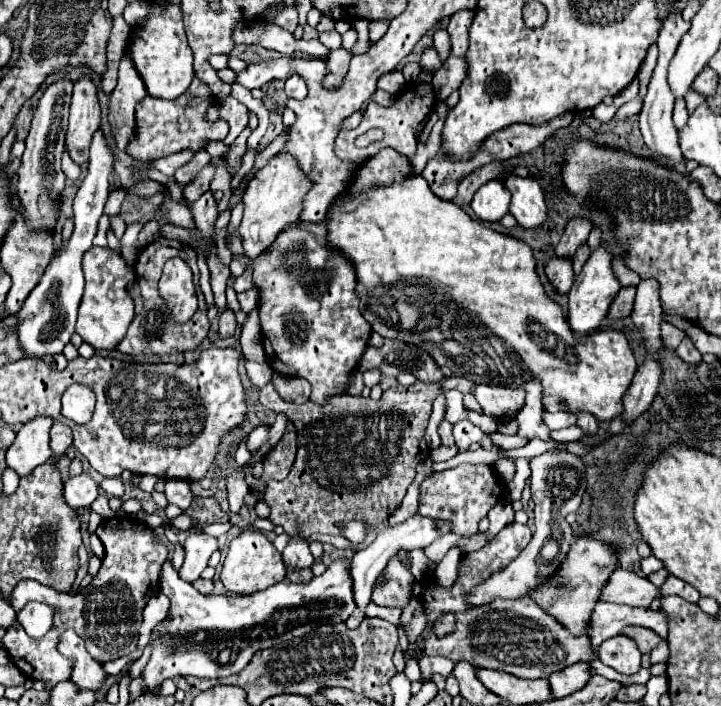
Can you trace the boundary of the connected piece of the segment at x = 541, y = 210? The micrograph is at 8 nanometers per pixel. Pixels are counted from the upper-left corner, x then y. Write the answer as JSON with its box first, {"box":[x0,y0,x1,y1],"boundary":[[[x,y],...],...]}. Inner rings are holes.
{"box":[505,174,547,228],"boundary":[[[509,174],[505,186],[511,192],[511,214],[523,228],[537,228],[545,222],[547,204],[543,200],[541,184],[535,178],[521,178]]]}

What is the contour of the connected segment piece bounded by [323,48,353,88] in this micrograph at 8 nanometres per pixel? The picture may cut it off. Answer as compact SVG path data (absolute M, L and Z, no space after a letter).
M341 48L339 52L335 52L335 50L329 52L329 62L327 62L329 76L323 82L327 88L337 88L341 84L341 78L345 76L345 72L349 68L351 58L353 58L353 54L349 50L345 50L345 48Z

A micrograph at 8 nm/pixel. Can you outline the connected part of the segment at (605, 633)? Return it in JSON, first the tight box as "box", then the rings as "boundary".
{"box":[591,602,669,644],"boundary":[[[597,602],[593,614],[591,614],[591,640],[595,644],[601,644],[603,640],[615,636],[627,626],[643,626],[655,630],[659,636],[667,636],[669,628],[669,616],[659,608],[633,608],[633,606],[617,606],[609,602]]]}

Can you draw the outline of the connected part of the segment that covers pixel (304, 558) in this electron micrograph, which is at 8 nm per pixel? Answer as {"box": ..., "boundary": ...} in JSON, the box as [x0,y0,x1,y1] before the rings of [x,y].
{"box":[283,536,315,568],"boundary":[[[293,536],[283,550],[283,562],[287,568],[309,568],[315,560],[309,552],[309,544],[301,536]]]}

